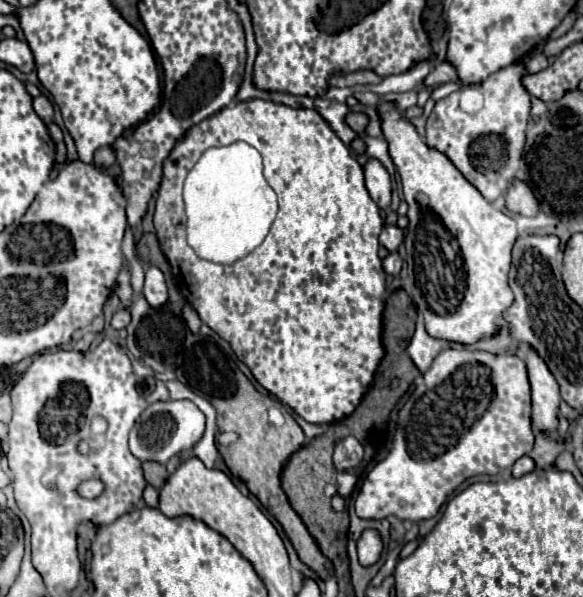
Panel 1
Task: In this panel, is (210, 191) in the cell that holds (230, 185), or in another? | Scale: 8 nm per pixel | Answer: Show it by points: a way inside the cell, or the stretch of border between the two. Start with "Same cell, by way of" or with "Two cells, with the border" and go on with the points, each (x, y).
Same cell, by way of (212, 185)

